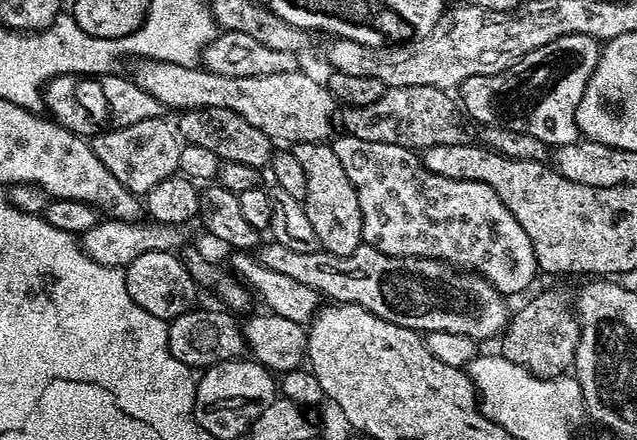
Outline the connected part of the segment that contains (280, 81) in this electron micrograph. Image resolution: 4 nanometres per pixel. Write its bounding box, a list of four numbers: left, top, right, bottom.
[133,59,337,145]

